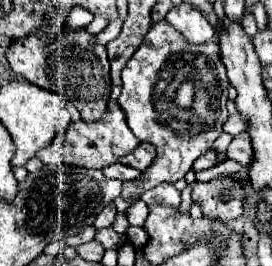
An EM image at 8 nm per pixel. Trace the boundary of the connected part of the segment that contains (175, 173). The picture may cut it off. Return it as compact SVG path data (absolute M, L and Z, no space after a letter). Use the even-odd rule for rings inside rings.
M166 20L150 26L148 34L144 36L142 46L136 50L136 54L130 58L130 62L122 70L122 94L118 96L118 106L124 110L126 124L134 132L134 136L156 146L156 158L152 166L140 174L142 186L138 188L138 192L130 200L126 198L114 200L116 218L112 222L112 228L116 232L124 234L128 230L130 224L128 224L126 212L144 192L158 186L160 182L174 184L182 180L186 172L190 170L190 166L194 164L194 160L210 150L210 144L220 136L222 124L228 118L228 110L226 110L228 86L230 82L226 76L226 68L220 60L220 48L216 40L210 40L204 44L190 44ZM162 66L170 66L170 70L168 68L162 70ZM172 66L180 66L178 72L184 72L184 76L192 80L194 84L194 100L190 108L180 108L172 100L174 96L172 80L178 76L176 70L172 76ZM164 122L202 122L202 132L200 134L174 132Z

